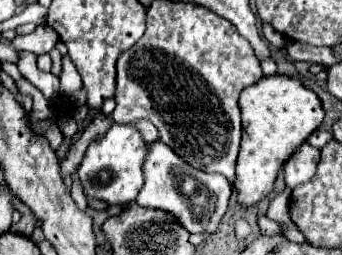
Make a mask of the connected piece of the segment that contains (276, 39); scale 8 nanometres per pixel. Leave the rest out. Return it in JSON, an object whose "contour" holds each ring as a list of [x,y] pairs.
{"contour":[[[263,23],[263,35],[265,35],[265,39],[267,39],[273,47],[277,47],[277,49],[283,49],[285,43],[287,43],[287,39],[285,39],[281,33],[277,33],[269,23]]]}

